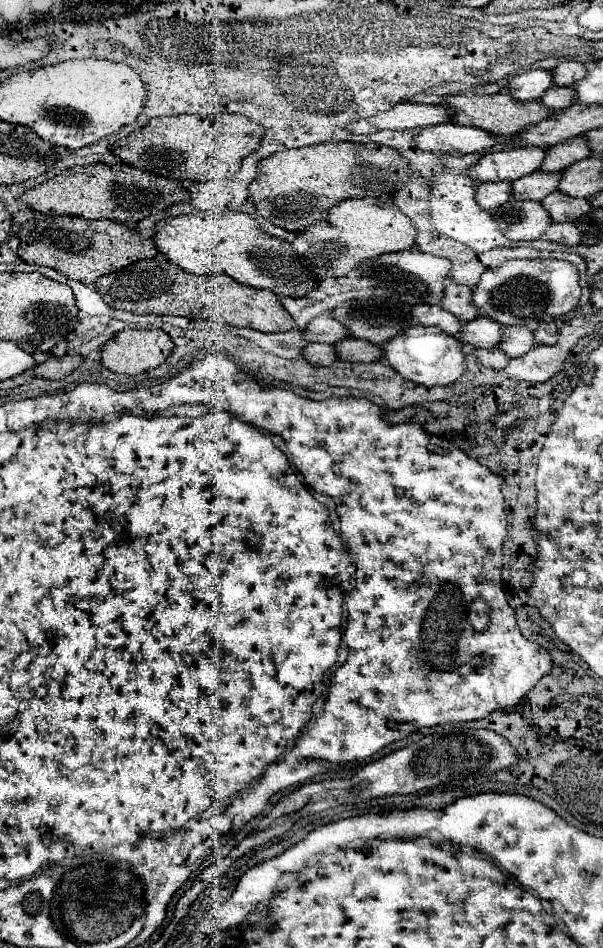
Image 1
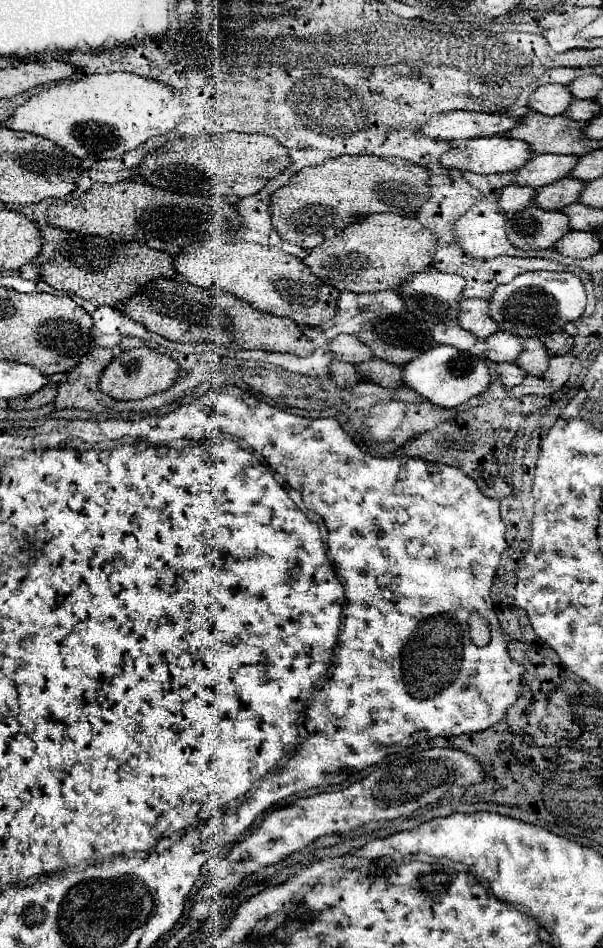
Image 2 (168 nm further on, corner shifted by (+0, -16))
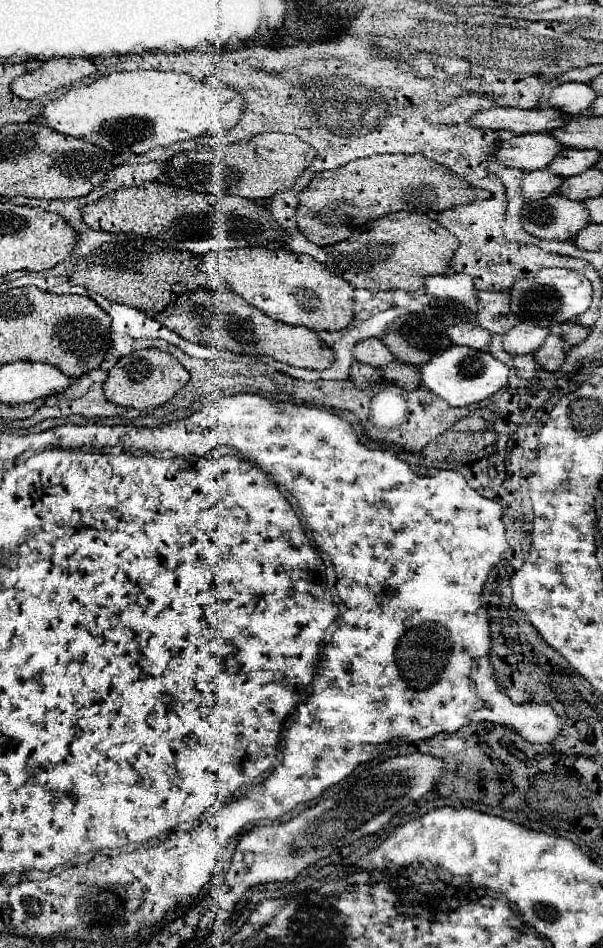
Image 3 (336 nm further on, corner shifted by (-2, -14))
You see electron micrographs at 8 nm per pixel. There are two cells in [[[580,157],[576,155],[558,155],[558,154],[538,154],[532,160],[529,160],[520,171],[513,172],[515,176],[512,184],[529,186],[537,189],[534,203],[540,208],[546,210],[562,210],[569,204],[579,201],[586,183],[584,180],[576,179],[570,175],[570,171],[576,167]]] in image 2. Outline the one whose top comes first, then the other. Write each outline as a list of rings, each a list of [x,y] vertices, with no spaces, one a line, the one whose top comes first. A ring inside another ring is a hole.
[[[538,154],[520,171],[513,172],[512,184],[539,189],[570,175],[580,157],[576,155]]]
[[[568,175],[553,184],[537,189],[534,203],[546,210],[561,211],[565,206],[579,201],[580,194],[586,188],[586,183],[584,180]]]

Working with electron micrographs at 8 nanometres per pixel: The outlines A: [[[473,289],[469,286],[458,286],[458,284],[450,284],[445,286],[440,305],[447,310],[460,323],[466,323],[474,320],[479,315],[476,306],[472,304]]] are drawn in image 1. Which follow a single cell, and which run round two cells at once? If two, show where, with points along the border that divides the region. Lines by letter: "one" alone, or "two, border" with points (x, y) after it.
A: one

